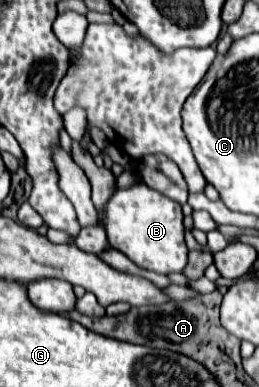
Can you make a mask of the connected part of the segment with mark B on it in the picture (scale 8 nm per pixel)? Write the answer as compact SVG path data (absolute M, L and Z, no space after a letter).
M135 183L133 187L117 189L105 203L103 213L109 245L123 251L137 267L163 275L183 273L189 249L183 239L183 211L179 203L145 183Z

